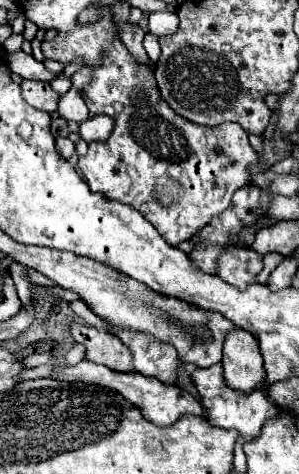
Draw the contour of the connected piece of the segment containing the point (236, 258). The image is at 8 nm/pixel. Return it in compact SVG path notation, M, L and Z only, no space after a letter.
M227 247L217 259L217 275L243 289L249 283L255 283L255 277L263 269L263 255L253 251L251 247Z

